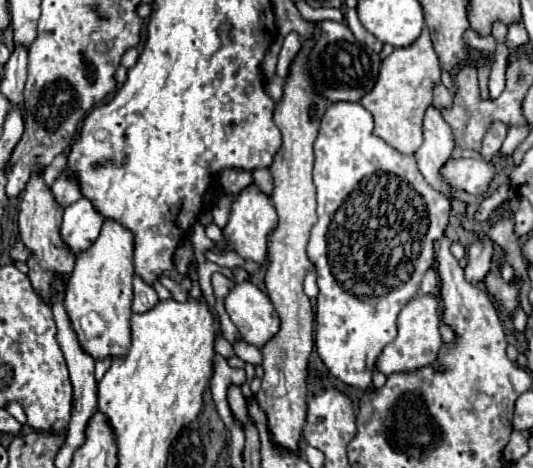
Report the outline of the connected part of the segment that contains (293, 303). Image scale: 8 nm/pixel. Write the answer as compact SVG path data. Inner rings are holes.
M318 28L314 30L314 34L310 38L302 38L302 48L300 52L296 54L292 66L290 66L290 74L286 78L286 84L284 84L284 94L280 98L280 102L276 102L276 108L274 108L274 124L280 128L282 132L282 146L278 150L278 154L274 156L274 162L268 166L272 178L274 178L274 190L270 194L272 202L274 202L274 208L276 208L276 214L278 214L278 226L270 232L270 238L268 238L268 268L266 268L266 278L264 278L264 284L266 284L266 292L268 292L268 298L280 318L280 330L274 338L270 338L270 342L266 342L266 346L262 348L262 356L264 356L264 362L262 362L262 368L264 368L264 378L262 378L262 388L260 392L256 394L258 396L258 404L262 406L262 410L266 412L268 416L268 428L272 432L272 440L288 450L298 450L298 440L300 440L300 434L302 434L302 426L306 422L306 376L308 376L308 356L312 352L312 346L314 346L314 312L312 312L312 304L310 304L310 298L304 294L302 290L302 282L306 278L306 274L310 272L312 264L306 256L306 244L308 244L308 236L310 236L310 230L316 222L316 190L314 190L314 184L312 184L312 144L318 136L318 128L320 128L320 120L328 108L328 102L326 102L326 96L318 94L314 90L314 78L308 70L308 58L306 54L310 54L310 46L314 46L314 42L318 40Z

